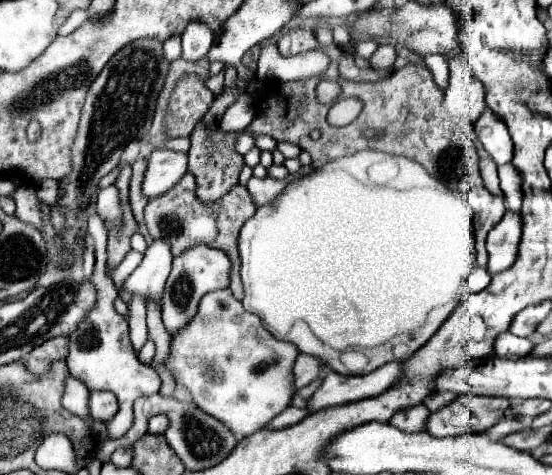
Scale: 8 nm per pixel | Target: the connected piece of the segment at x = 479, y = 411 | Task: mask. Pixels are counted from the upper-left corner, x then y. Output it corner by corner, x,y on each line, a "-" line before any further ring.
457,396
451,404
429,414
425,432
431,436
481,434
495,426
507,408
509,400
499,396

